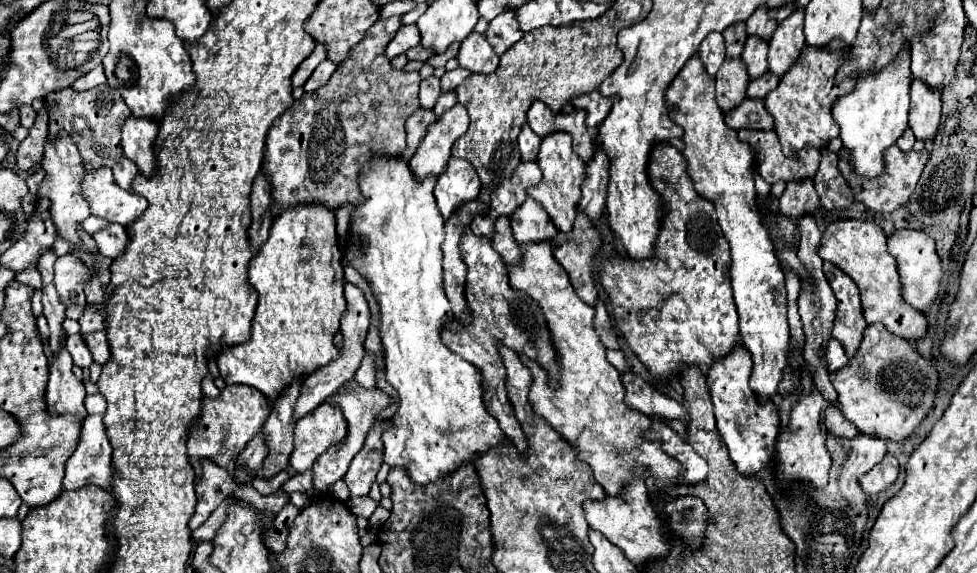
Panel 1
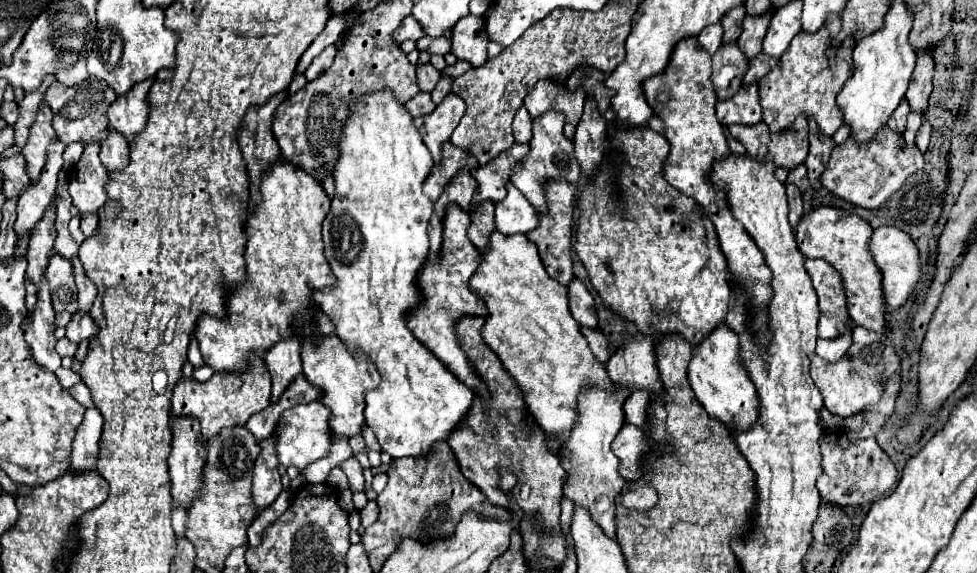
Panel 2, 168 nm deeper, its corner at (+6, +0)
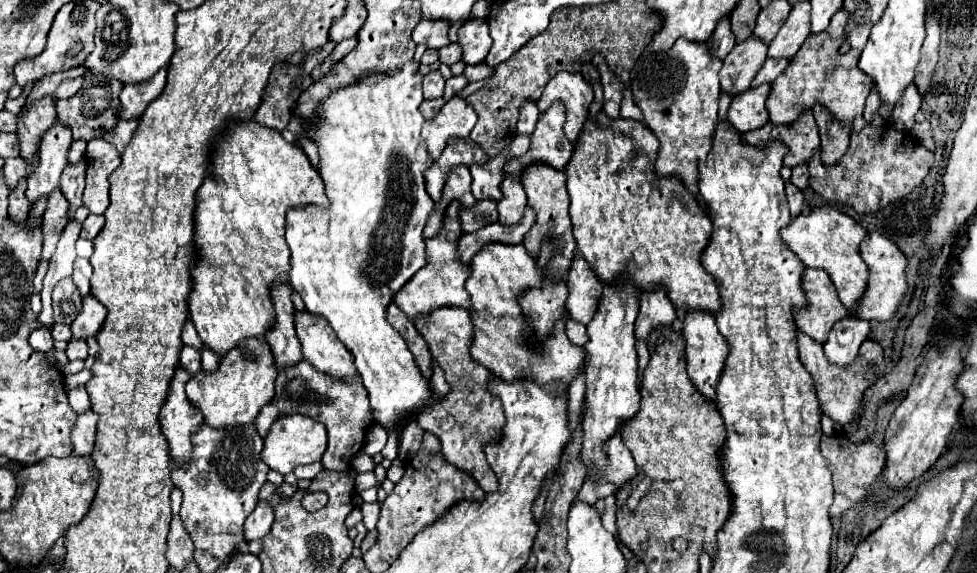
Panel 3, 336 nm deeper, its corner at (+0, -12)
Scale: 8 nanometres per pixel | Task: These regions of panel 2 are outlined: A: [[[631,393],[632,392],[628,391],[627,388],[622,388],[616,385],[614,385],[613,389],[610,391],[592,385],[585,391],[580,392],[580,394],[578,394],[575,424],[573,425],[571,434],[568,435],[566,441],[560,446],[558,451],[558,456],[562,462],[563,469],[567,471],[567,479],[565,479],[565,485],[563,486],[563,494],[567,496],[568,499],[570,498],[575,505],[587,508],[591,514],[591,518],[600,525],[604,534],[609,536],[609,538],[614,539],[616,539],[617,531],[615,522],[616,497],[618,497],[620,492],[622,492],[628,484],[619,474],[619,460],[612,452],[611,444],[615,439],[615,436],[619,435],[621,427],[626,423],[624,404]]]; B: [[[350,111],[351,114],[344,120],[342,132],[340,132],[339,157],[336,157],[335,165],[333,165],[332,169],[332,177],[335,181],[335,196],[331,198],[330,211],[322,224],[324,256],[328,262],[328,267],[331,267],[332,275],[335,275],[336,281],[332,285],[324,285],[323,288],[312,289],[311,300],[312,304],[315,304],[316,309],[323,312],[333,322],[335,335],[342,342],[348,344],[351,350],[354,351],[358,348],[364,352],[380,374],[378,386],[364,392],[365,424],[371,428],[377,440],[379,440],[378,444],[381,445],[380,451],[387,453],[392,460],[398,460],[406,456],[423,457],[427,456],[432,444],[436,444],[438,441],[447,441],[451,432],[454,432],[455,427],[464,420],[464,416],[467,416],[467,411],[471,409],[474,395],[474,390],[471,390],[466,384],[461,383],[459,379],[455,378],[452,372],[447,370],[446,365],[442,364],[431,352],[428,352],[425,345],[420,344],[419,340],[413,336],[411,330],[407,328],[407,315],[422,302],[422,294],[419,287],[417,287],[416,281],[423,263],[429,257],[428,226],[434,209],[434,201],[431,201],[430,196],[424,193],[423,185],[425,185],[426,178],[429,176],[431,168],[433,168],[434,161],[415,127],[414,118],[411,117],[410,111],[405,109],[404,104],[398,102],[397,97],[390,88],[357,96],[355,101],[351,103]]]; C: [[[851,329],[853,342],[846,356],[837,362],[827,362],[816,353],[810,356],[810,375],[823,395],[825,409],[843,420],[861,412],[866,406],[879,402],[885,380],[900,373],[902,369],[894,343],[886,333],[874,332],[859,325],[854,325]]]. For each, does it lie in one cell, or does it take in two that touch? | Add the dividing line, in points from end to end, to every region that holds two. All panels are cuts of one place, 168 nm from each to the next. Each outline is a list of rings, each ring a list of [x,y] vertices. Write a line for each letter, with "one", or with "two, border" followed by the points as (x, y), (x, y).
A: one
B: one
C: one

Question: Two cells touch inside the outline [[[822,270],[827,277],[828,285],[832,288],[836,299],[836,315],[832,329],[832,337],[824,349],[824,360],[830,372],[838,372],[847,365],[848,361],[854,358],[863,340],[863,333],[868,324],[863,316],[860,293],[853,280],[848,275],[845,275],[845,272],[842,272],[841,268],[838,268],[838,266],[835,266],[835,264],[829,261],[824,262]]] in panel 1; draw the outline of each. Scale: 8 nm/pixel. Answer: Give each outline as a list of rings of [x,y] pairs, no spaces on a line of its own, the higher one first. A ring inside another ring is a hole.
[[[825,261],[822,270],[836,299],[832,338],[839,341],[850,361],[857,353],[865,328],[868,326],[863,316],[860,293],[853,280],[835,264]]]
[[[831,337],[824,352],[825,365],[830,372],[838,372],[847,365],[848,359],[845,349],[841,347],[841,344],[835,338]]]

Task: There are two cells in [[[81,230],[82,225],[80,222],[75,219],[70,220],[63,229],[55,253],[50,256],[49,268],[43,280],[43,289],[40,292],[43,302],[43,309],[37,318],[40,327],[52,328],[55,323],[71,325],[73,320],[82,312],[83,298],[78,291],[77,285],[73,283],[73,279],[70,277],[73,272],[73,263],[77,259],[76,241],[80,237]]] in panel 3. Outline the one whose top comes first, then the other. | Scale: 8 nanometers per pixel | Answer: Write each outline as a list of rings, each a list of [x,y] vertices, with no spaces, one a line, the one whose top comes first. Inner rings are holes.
[[[75,219],[70,220],[58,241],[55,253],[50,256],[47,275],[43,280],[43,289],[40,292],[42,310],[37,321],[40,327],[52,328],[55,324],[54,311],[52,308],[52,293],[57,282],[63,278],[72,276],[73,263],[77,259],[76,241],[80,237],[82,225]]]
[[[71,277],[63,278],[55,285],[52,293],[52,308],[54,320],[58,324],[71,325],[81,314],[83,298]]]

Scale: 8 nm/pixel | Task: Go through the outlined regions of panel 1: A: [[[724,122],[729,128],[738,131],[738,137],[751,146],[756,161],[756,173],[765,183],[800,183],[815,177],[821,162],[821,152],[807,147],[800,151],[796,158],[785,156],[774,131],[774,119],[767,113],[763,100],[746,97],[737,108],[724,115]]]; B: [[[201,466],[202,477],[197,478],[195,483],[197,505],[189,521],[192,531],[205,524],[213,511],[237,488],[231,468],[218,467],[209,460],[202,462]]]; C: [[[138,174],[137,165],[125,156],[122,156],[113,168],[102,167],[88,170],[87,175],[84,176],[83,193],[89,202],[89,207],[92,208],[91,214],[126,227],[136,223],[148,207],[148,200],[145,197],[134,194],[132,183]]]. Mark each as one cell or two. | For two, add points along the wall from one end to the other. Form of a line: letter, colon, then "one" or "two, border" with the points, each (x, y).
A: two, border (773, 130), (742, 128), (738, 131)
B: one
C: two, border (112, 168), (113, 178), (126, 191), (133, 193)

